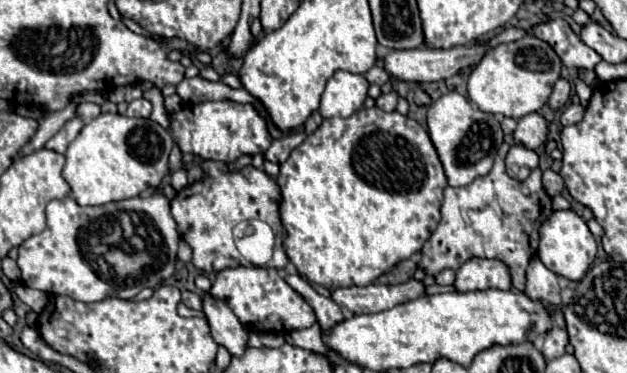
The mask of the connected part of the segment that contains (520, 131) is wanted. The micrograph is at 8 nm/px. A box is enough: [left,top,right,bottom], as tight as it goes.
[515,113,547,149]

